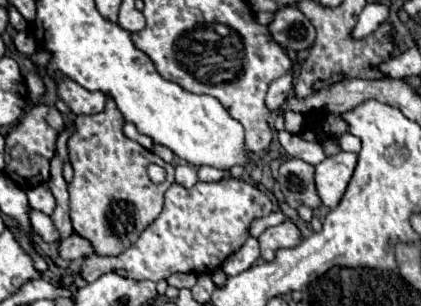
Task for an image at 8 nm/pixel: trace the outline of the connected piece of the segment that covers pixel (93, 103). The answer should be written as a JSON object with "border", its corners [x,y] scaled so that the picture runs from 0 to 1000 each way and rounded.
{"border":[[[128,239],[128,271],[133,271],[138,317],[181,376],[190,376],[190,369],[214,376],[214,369],[233,369],[247,356],[247,337],[252,337],[247,304],[219,304],[219,297],[200,291],[195,278],[181,278],[181,265],[152,252],[152,239]]]}

